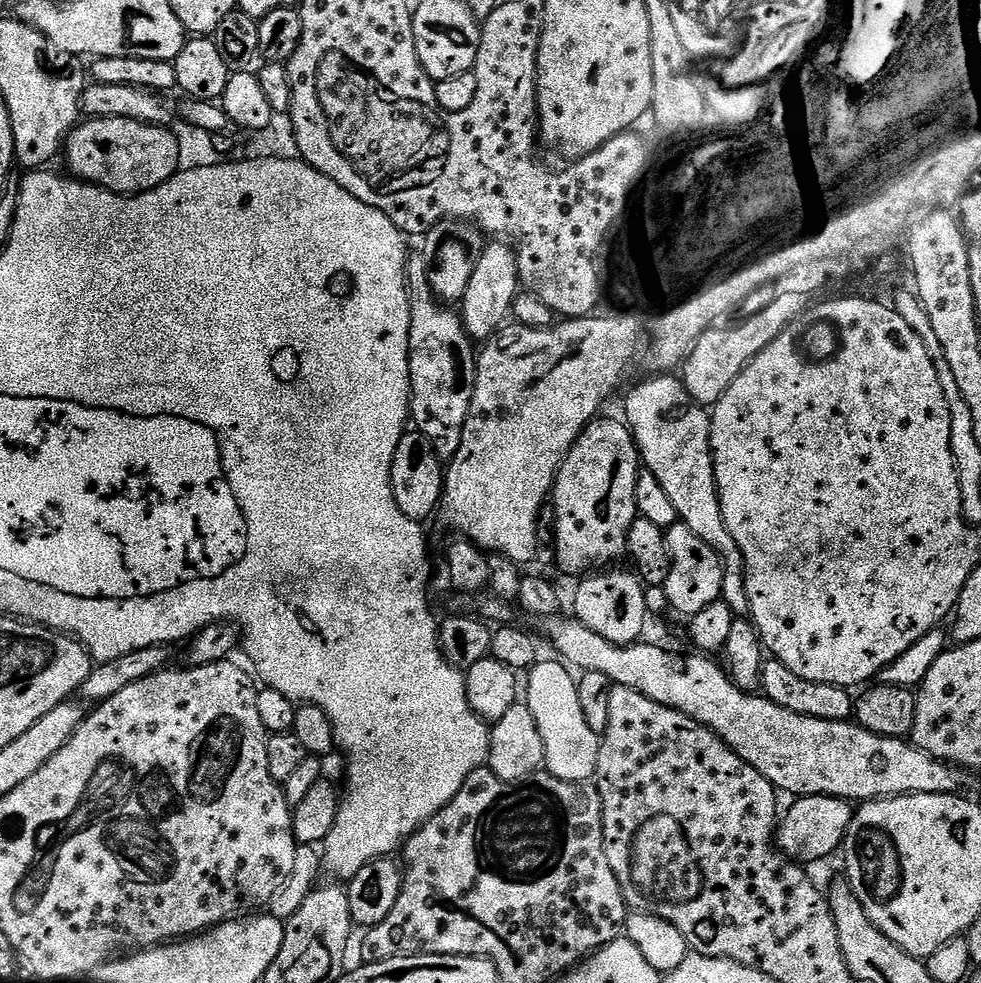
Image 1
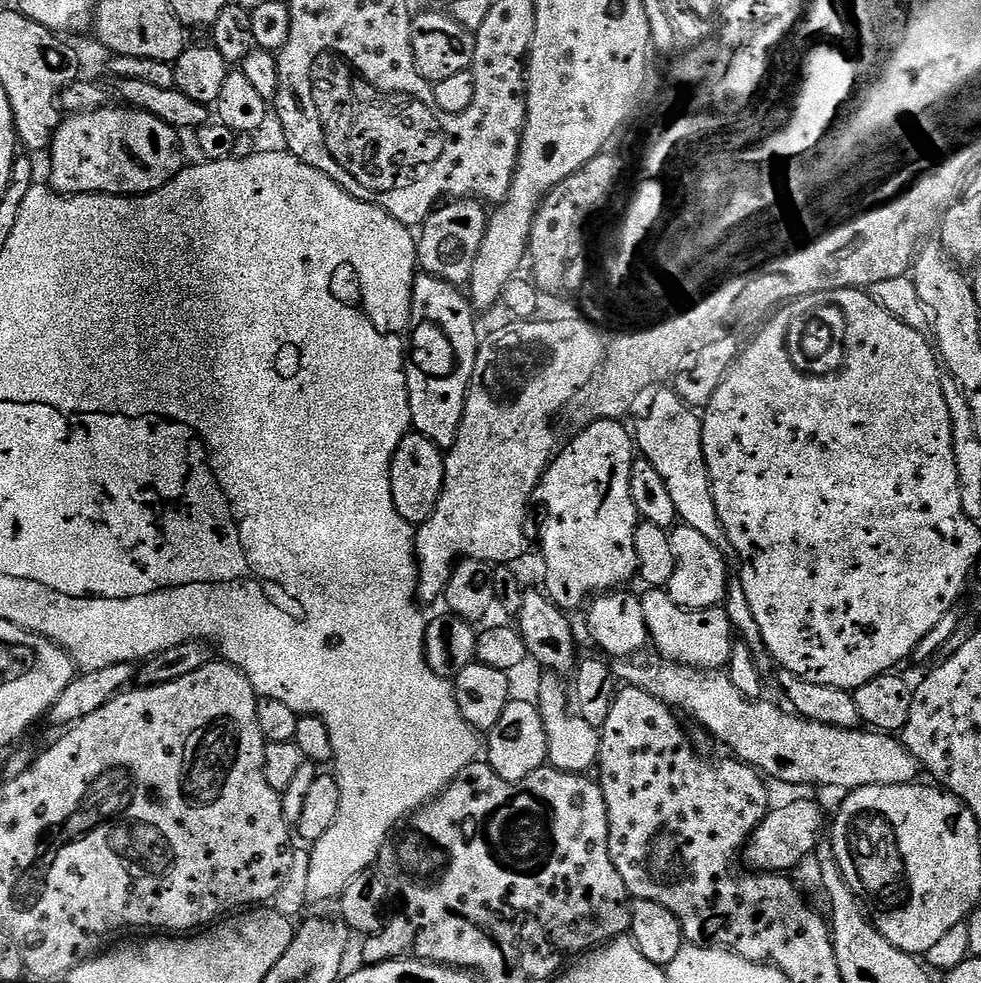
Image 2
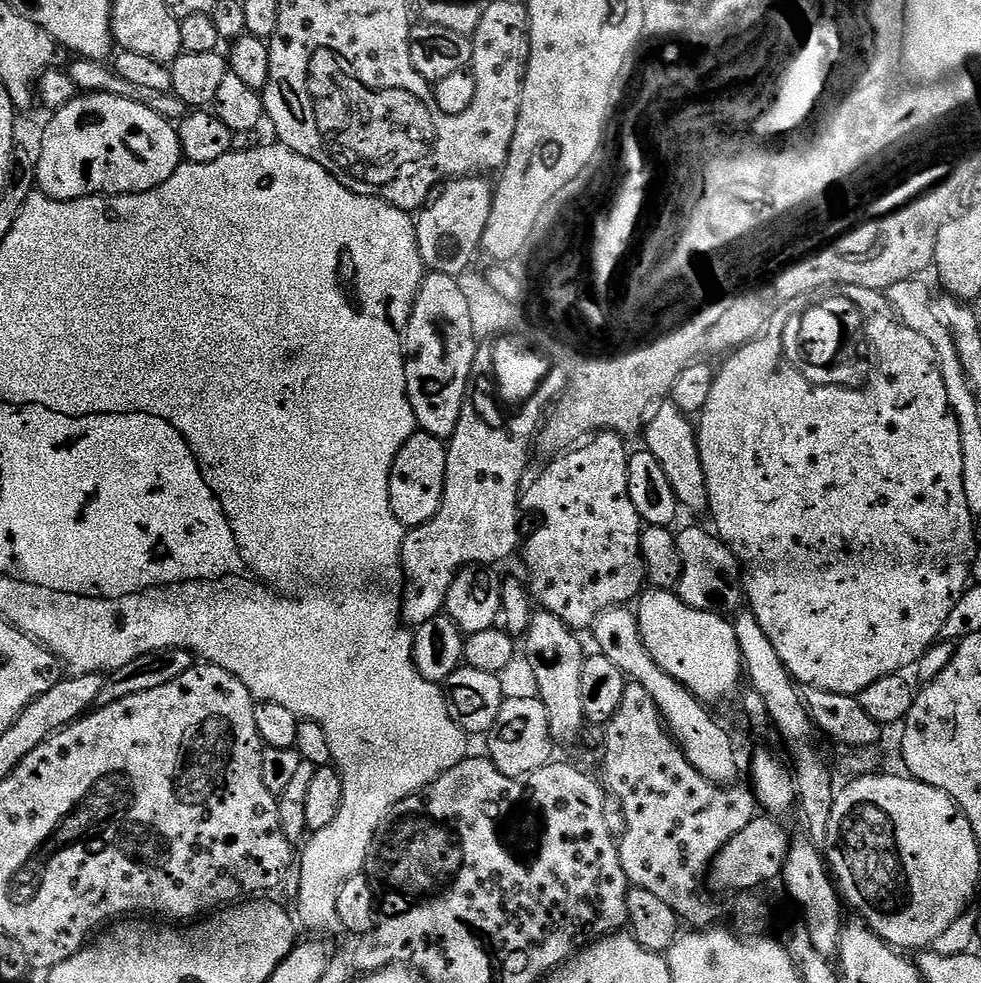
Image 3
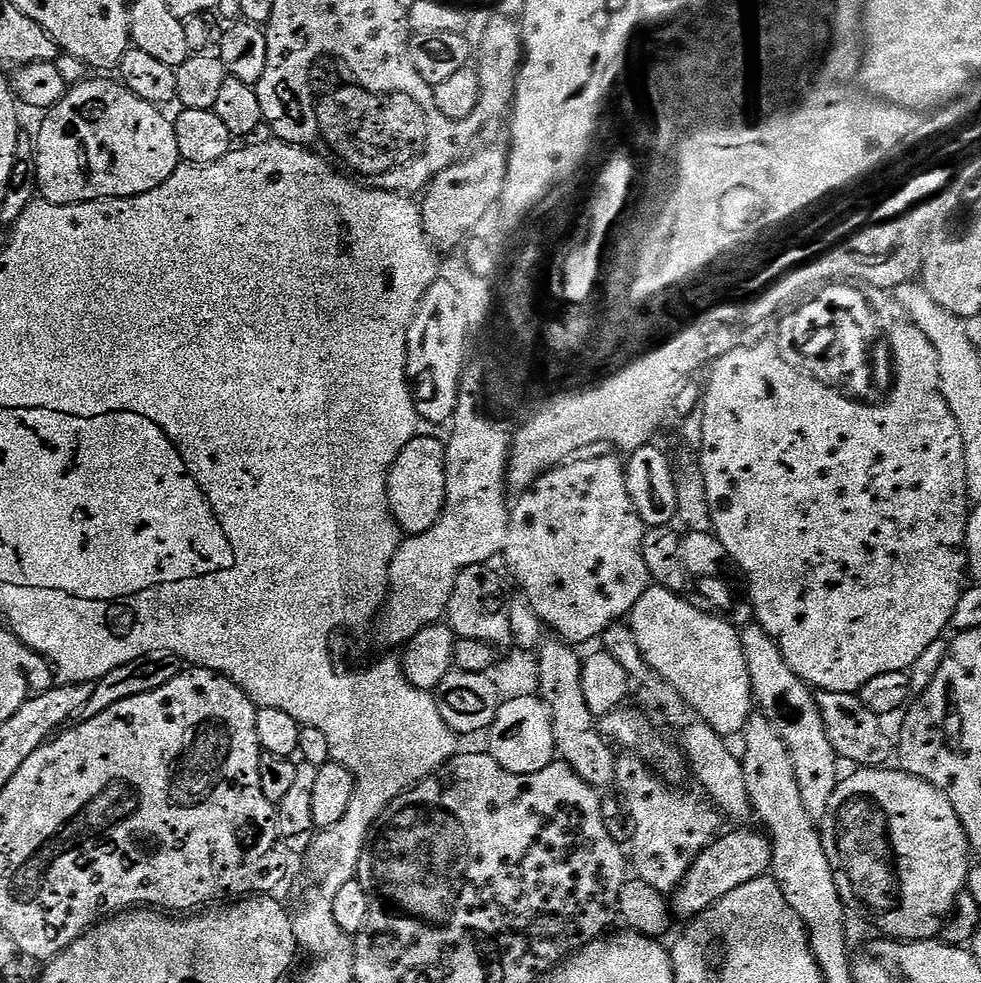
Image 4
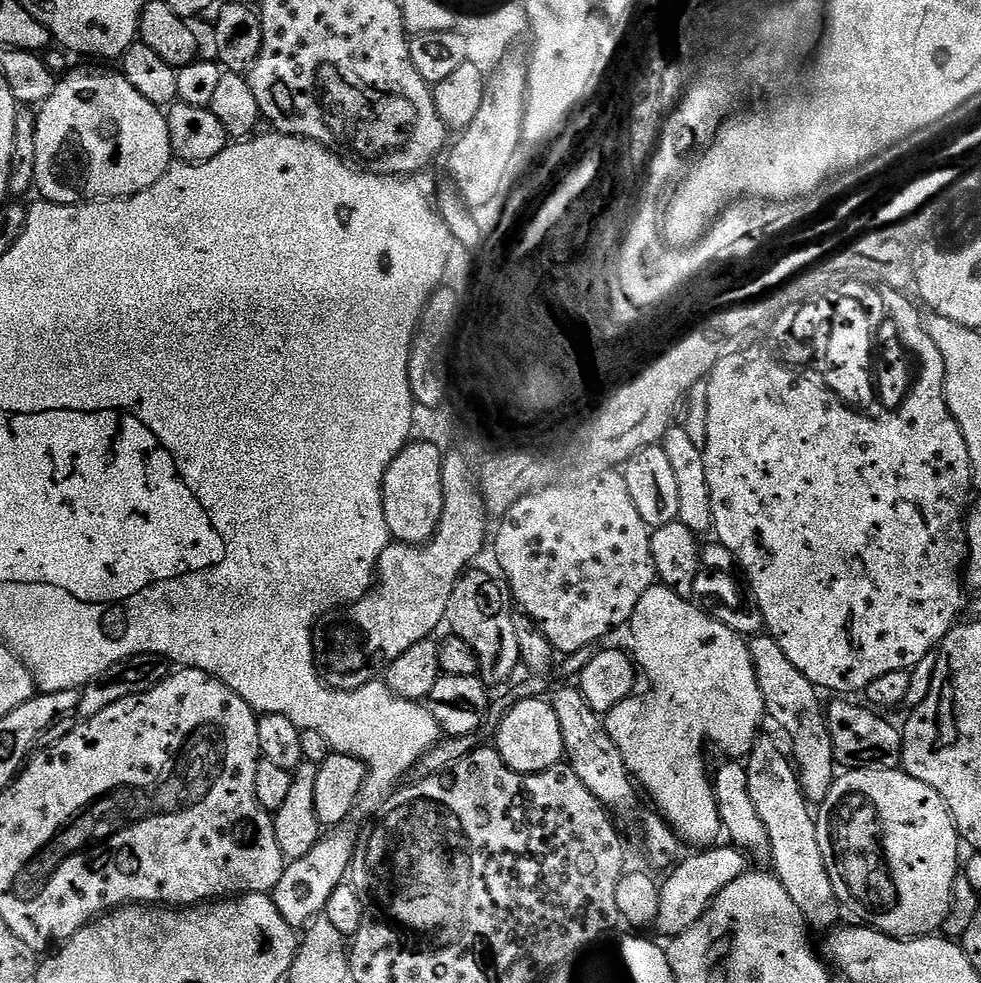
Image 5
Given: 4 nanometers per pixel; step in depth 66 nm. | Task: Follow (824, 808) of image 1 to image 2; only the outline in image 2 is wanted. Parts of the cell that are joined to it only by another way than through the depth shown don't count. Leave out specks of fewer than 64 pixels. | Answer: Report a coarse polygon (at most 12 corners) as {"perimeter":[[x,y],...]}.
{"perimeter":[[812,800],[773,807],[742,853],[788,874],[826,832]]}

